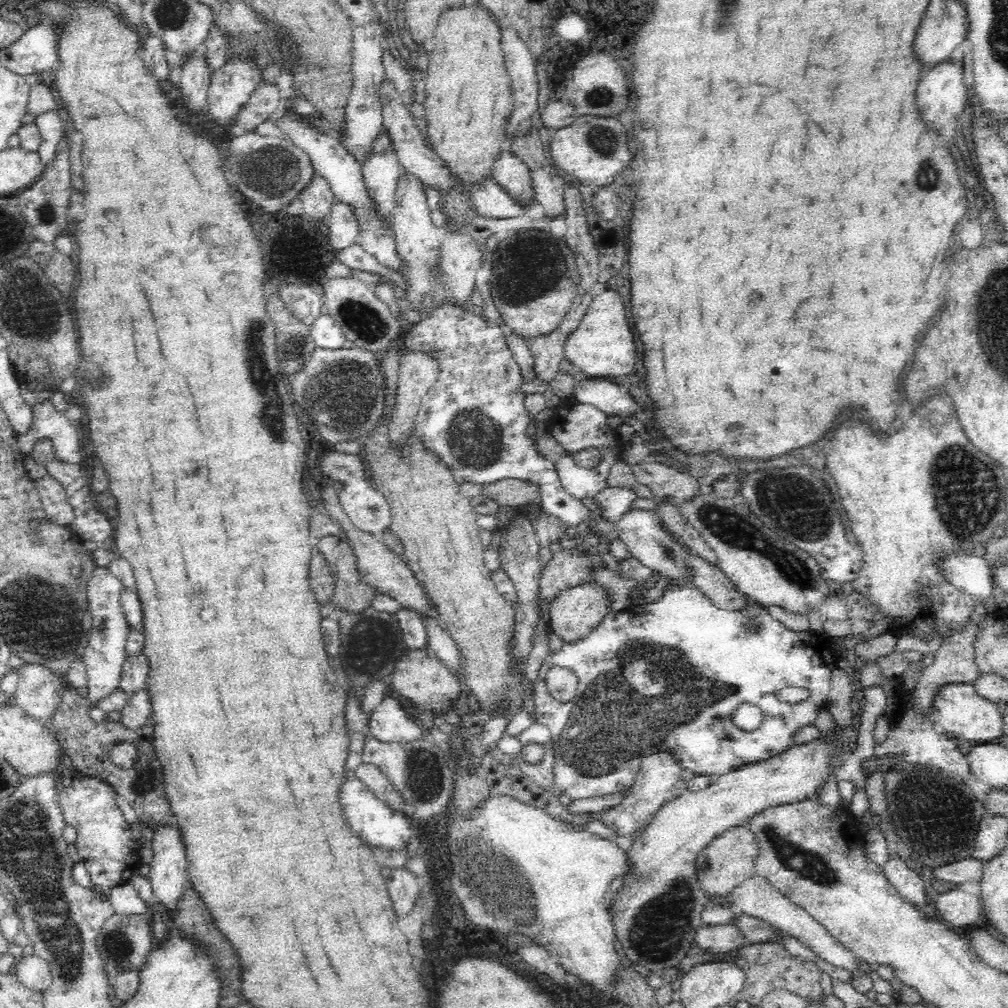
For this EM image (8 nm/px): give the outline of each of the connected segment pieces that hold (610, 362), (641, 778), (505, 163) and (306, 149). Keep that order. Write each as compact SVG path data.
M606 286L598 291L578 328L568 336L564 356L575 366L576 373L585 378L622 376L636 368L640 358L638 340L626 314L624 298L618 290Z
M660 750L650 754L650 756L646 756L640 765L634 784L630 787L631 792L626 796L625 800L620 805L602 812L603 817L600 817L600 813L596 813L596 816L607 827L614 830L618 836L629 836L642 820L648 824L653 814L660 808L660 805L670 798L672 785L680 779L680 771L682 769L676 754L671 751Z
M506 147L495 161L490 175L490 180L520 206L520 209L528 212L538 202L529 166L517 159Z
M295 108L282 110L278 118L273 118L272 124L283 137L288 138L309 157L318 176L330 186L335 203L344 204L352 209L357 225L355 242L361 244L366 252L376 257L382 266L394 272L398 271L398 274L404 274L407 262L396 245L396 229L389 219L389 214L380 209L378 201L368 191L362 165L345 146L342 138L335 134L325 134L324 130L316 127L315 122L309 116L299 114Z

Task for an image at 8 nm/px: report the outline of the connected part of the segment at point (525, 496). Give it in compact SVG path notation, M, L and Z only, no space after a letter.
M500 479L484 485L482 494L494 498L502 509L512 506L516 511L528 510L542 499L542 483L532 479Z

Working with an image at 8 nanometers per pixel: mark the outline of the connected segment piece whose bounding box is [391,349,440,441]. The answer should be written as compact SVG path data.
M408 349L400 358L398 402L391 426L394 441L404 441L422 397L433 386L439 372L440 361L428 350Z

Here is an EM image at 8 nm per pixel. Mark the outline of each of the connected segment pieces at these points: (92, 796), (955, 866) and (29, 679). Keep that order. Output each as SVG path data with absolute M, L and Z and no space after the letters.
M98 776L73 777L69 786L61 787L60 803L69 825L76 828L74 844L92 879L98 884L100 895L109 894L110 888L128 882L142 864L141 847L132 835L132 827L118 806L117 790L112 783Z
M970 856L950 864L936 866L930 870L930 874L936 880L954 882L957 885L966 884L966 882L978 882L983 875L983 861Z
M25 662L17 668L19 682L14 701L28 715L47 722L67 687L65 676L52 672L44 664Z

